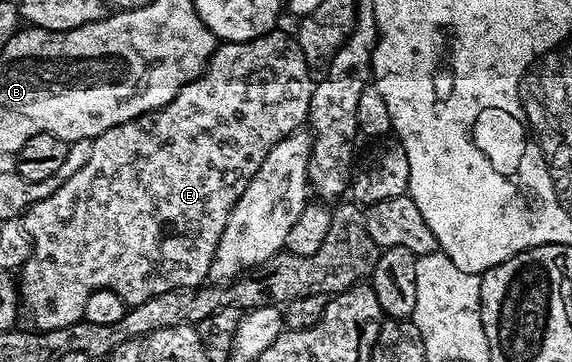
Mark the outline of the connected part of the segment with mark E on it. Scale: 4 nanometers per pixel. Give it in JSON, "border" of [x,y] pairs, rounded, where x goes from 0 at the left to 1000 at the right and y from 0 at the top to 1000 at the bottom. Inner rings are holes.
{"border":[[[476,86],[463,97],[456,97],[449,108],[435,108],[434,113],[400,113],[385,122],[378,133],[376,146],[365,163],[362,188],[355,193],[344,218],[337,218],[323,240],[316,240],[316,251],[309,251],[309,262],[288,296],[281,296],[273,312],[255,312],[231,334],[212,340],[205,351],[198,351],[191,362],[184,362],[175,378],[159,390],[159,425],[156,442],[149,448],[149,461],[142,461],[142,472],[133,472],[126,489],[114,494],[114,506],[107,517],[100,517],[100,528],[93,528],[93,539],[86,539],[86,550],[66,555],[49,572],[38,616],[47,633],[47,649],[54,655],[54,702],[47,724],[38,732],[37,751],[30,765],[30,796],[37,823],[38,851],[54,873],[54,887],[63,912],[98,909],[100,903],[114,903],[124,898],[131,887],[145,884],[145,837],[147,823],[138,820],[138,787],[145,804],[163,798],[189,798],[191,804],[205,804],[205,815],[212,815],[212,826],[222,845],[245,843],[253,837],[253,826],[267,826],[267,815],[288,815],[288,804],[302,804],[304,798],[337,798],[353,790],[364,773],[362,751],[376,713],[379,693],[379,671],[386,671],[386,638],[393,638],[393,605],[400,605],[400,583],[407,583],[407,572],[414,561],[414,550],[421,550],[421,528],[428,528],[428,517],[435,517],[435,494],[442,494],[442,483],[449,483],[449,461],[456,461],[456,450],[463,450],[463,428],[470,428],[470,417],[477,417],[477,406],[484,406],[484,395],[491,395],[491,384],[498,384],[509,367],[524,365],[531,354],[533,337],[538,331],[544,309],[544,249],[547,243],[547,193],[537,180],[533,152],[526,141],[521,110],[514,99],[509,102],[502,91],[488,91],[490,86]]]}

